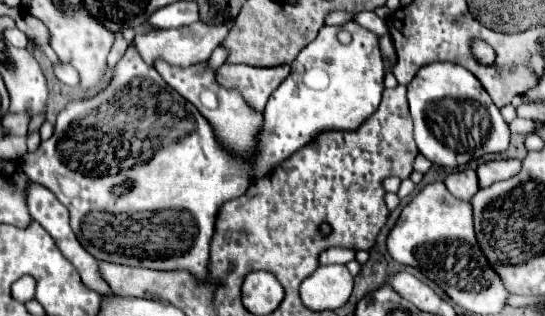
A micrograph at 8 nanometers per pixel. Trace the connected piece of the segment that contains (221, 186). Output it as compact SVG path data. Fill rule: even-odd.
M355 22L323 26L317 38L293 60L291 74L269 96L267 106L261 112L263 124L255 136L255 148L249 158L243 158L221 148L209 120L201 116L191 102L185 102L181 94L167 86L157 70L147 66L133 46L129 46L113 68L113 78L107 88L91 98L71 100L57 116L53 136L47 142L41 142L37 152L25 154L19 164L33 182L47 186L59 202L67 206L71 228L93 258L151 270L187 270L199 284L207 284L211 280L209 248L223 202L245 194L259 178L269 176L297 150L315 142L319 134L359 128L381 102L383 76L385 68L379 52L379 36ZM161 210L173 210L173 216L157 216Z

